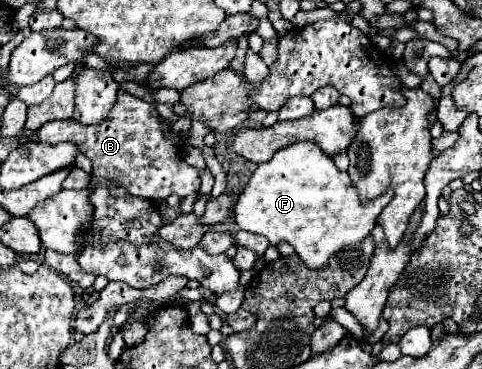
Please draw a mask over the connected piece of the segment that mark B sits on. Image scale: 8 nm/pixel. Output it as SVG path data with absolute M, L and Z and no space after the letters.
M123 91L117 93L115 107L103 123L81 125L75 119L49 121L41 129L37 129L37 141L45 145L57 145L59 141L77 143L81 153L91 159L91 177L97 179L99 185L103 185L105 181L113 181L125 187L127 193L143 199L167 199L169 195L185 199L197 193L201 185L197 169L187 165L181 159L181 151L163 137L155 105Z

